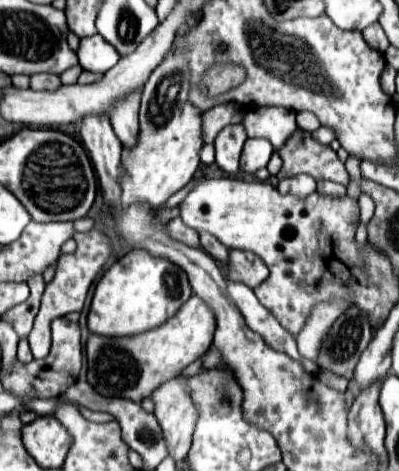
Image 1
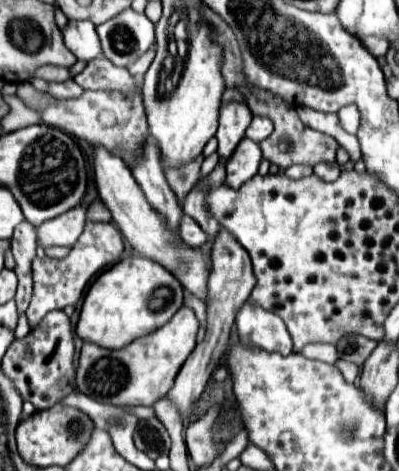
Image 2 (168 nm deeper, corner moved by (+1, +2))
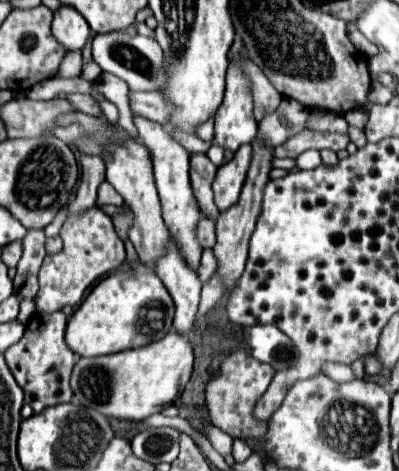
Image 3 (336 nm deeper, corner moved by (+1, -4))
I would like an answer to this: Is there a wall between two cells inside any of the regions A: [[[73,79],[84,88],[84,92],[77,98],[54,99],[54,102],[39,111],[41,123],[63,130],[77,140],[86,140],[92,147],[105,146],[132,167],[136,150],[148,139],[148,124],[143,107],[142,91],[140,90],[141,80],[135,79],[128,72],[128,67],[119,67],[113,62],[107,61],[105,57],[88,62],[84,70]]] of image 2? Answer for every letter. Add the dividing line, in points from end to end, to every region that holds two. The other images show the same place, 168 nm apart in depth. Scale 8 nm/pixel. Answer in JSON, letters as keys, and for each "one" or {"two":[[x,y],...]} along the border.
{"A":{"two":[[139,89],[132,92],[111,89],[84,90]]}}

